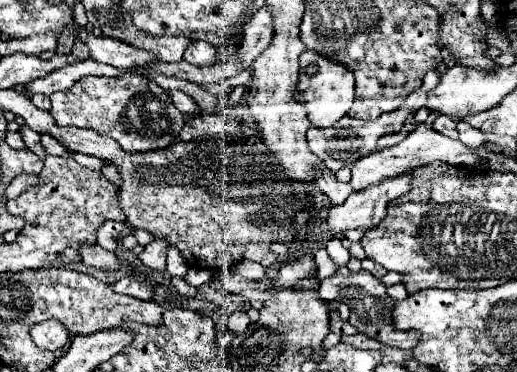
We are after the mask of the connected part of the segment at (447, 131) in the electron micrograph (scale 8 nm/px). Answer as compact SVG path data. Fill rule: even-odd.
M439 115L439 117L435 119L435 123L433 123L433 129L435 129L435 131L439 131L439 133L443 133L443 135L447 137L453 137L453 139L457 139L456 122L453 121L451 117Z

